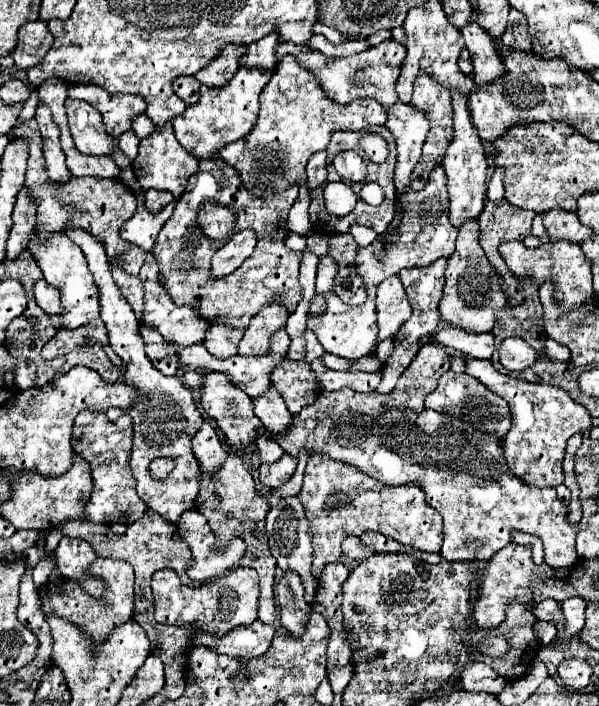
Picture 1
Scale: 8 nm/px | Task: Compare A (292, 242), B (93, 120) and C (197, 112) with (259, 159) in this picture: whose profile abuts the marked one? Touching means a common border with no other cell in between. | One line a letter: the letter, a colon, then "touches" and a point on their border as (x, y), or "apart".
A: touches (297, 233)
B: apart
C: touches (255, 121)

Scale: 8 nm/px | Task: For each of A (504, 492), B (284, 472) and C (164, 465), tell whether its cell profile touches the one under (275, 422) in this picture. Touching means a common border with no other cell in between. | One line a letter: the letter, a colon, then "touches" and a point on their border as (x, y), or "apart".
A: touches (287, 427)
B: apart
C: apart

